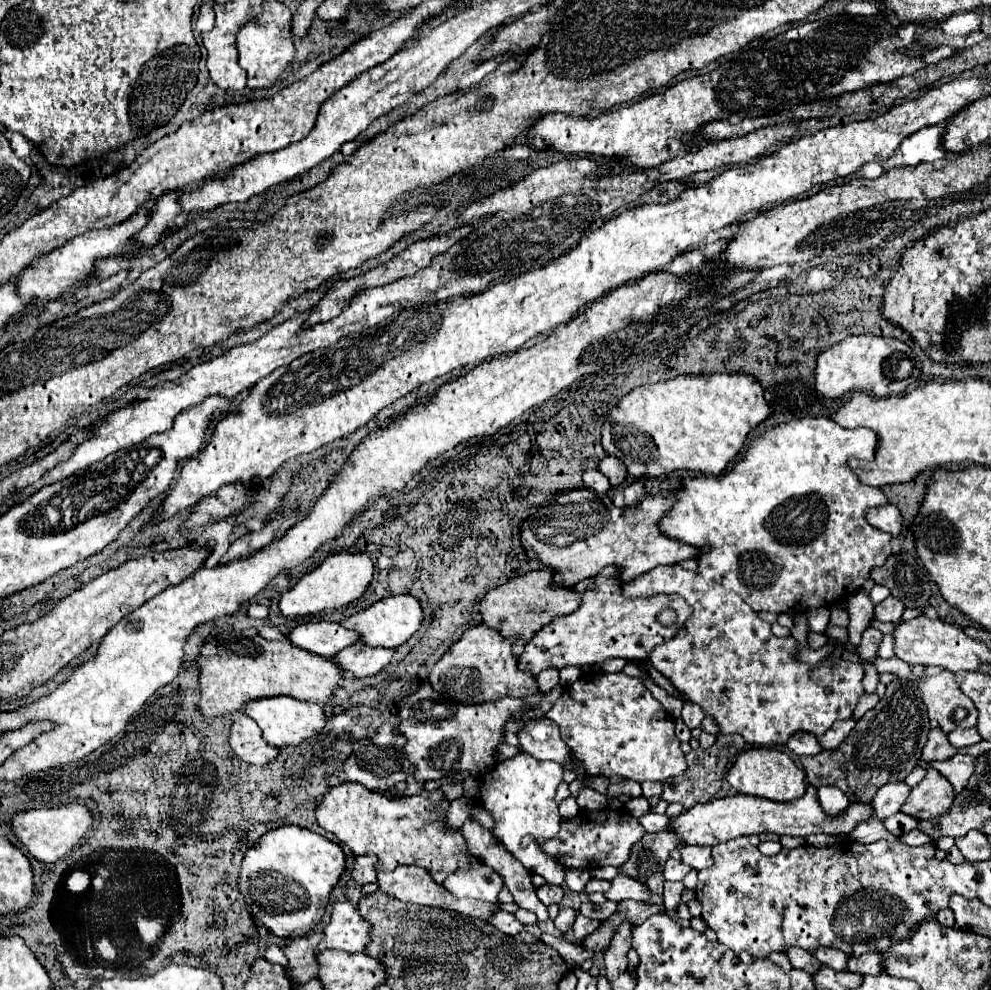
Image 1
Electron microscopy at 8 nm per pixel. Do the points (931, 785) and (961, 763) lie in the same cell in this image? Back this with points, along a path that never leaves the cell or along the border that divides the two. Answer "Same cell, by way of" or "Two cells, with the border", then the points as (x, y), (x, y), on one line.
Two cells, with the border (928, 766), (931, 766), (933, 769), (936, 769), (939, 773), (941, 773), (941, 775), (943, 775), (943, 777), (946, 777), (956, 792)

